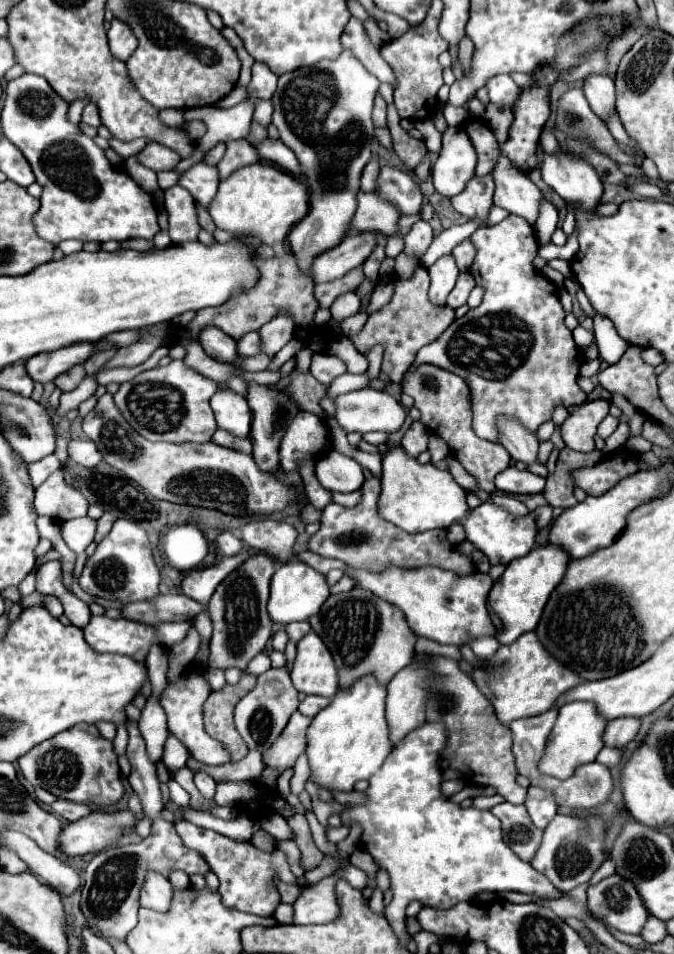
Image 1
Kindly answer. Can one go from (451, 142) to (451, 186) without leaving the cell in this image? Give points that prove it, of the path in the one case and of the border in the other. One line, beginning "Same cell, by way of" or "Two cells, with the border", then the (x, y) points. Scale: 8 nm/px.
Same cell, by way of (450, 164)

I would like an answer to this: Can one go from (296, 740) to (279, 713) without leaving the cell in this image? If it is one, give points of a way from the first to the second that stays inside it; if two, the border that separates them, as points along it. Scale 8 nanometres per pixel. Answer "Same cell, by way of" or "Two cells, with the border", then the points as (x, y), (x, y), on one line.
Two cells, with the border (263, 753), (269, 747), (272, 747), (272, 744), (280, 737), (284, 728), (288, 725), (292, 714), (298, 711)

